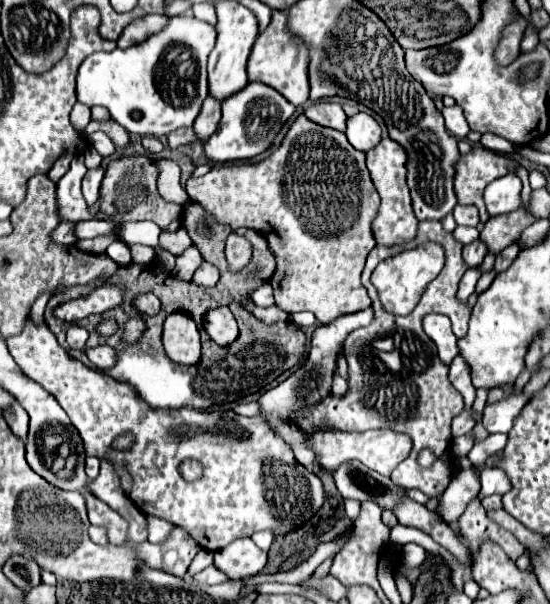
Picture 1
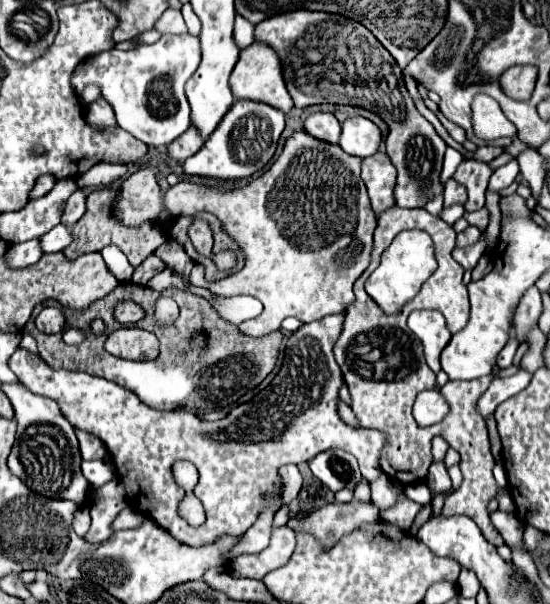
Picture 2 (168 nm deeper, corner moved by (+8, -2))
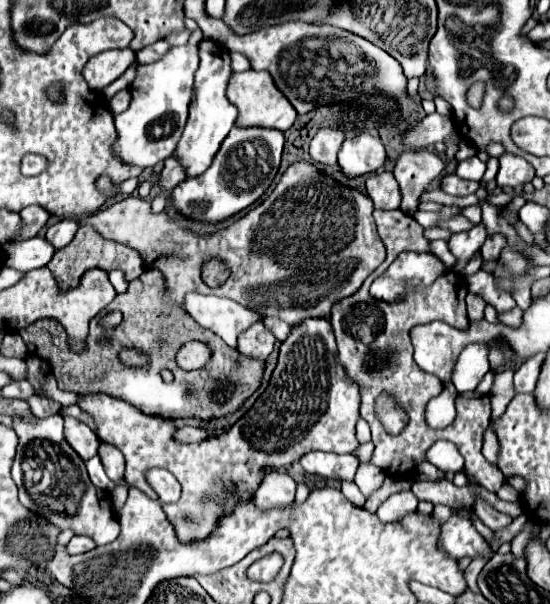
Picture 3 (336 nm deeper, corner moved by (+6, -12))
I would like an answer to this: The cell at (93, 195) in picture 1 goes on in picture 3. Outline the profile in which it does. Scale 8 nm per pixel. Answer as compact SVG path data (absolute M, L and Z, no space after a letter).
M59 220L57 224L49 226L49 230L45 234L45 240L55 250L61 250L61 248L65 248L73 240L77 228L79 228L79 222L75 222L75 220Z

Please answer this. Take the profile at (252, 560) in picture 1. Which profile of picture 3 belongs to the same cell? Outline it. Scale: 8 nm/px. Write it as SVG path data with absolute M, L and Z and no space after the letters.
M269 472L255 492L255 506L261 510L281 508L295 500L295 480L285 472Z

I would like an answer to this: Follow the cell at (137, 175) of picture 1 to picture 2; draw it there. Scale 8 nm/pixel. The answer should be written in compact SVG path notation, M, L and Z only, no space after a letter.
M97 188L87 196L87 212L81 216L81 222L77 222L77 226L73 226L75 242L63 250L63 254L69 260L73 260L81 254L87 254L87 252L99 252L105 246L115 244L127 256L131 266L139 266L147 254L155 252L157 246L161 246L167 240L163 230L155 222L143 222L139 226L125 226L123 222L119 222L113 214L113 202L119 196L119 192L121 192L119 188Z

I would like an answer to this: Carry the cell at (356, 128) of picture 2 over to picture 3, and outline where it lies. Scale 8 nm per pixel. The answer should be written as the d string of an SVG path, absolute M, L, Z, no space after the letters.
M361 134L345 140L339 150L339 168L347 178L371 174L385 162L385 148L379 138Z

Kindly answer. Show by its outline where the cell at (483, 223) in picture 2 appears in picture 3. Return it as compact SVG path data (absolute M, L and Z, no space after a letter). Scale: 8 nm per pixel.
M451 216L451 220L441 220L437 228L447 228L449 232L461 232L461 230L469 230L471 222L467 222L463 216Z

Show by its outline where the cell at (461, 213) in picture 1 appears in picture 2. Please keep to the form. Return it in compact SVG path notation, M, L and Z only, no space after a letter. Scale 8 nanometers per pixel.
M447 180L443 198L445 198L445 208L449 208L449 206L453 206L453 204L465 204L465 202L467 202L467 192L465 192L465 188L463 188L461 184L457 184L455 180Z

